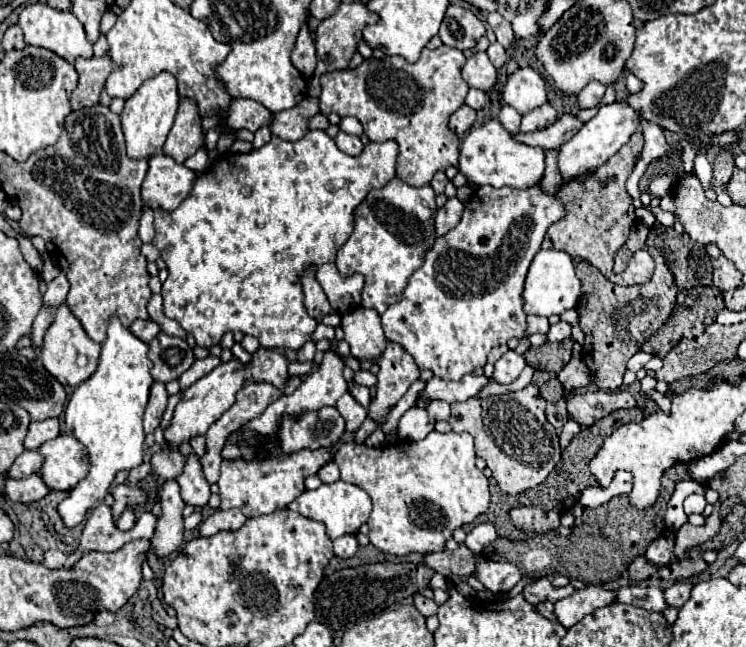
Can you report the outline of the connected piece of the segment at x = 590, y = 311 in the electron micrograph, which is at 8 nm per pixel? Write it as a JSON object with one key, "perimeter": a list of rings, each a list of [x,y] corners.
{"perimeter":[[[640,223],[632,225],[632,231],[628,235],[628,241],[620,249],[620,253],[634,253],[638,249],[646,249],[654,263],[656,263],[656,273],[652,279],[644,285],[634,285],[634,287],[620,287],[610,283],[600,271],[586,261],[576,263],[576,275],[582,281],[582,295],[586,297],[584,305],[578,305],[576,311],[580,315],[580,329],[584,331],[584,347],[582,347],[582,359],[590,369],[590,379],[594,385],[600,389],[614,391],[622,385],[622,375],[626,371],[628,359],[640,351],[642,343],[656,333],[668,315],[672,313],[672,307],[676,303],[676,293],[678,287],[674,285],[672,273],[668,271],[664,257],[660,255],[658,249],[646,247],[644,241],[648,237],[648,229]]]}

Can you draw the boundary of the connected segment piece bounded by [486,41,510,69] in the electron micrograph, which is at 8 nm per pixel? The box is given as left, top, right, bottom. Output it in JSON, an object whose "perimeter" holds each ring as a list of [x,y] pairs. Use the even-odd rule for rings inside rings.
{"perimeter":[[[496,41],[496,43],[490,43],[490,47],[488,47],[486,53],[488,53],[488,57],[490,57],[490,61],[492,61],[492,65],[494,65],[496,69],[500,69],[500,67],[508,61],[508,57],[510,57],[508,51],[506,51],[498,41]]]}

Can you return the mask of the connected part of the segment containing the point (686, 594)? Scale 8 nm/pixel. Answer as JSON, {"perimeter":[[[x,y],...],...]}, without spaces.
{"perimeter":[[[680,581],[680,583],[674,583],[672,587],[664,589],[664,599],[666,599],[668,607],[678,607],[680,609],[690,599],[690,591],[692,591],[692,583]]]}

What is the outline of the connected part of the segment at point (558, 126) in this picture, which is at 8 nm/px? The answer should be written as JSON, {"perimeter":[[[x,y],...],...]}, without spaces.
{"perimeter":[[[566,113],[554,125],[550,125],[550,127],[546,127],[542,131],[530,131],[526,135],[516,133],[516,135],[512,135],[512,139],[518,141],[518,143],[526,143],[530,147],[554,149],[554,147],[560,147],[566,141],[570,141],[570,137],[574,137],[580,127],[582,127],[582,123],[574,115]]]}

